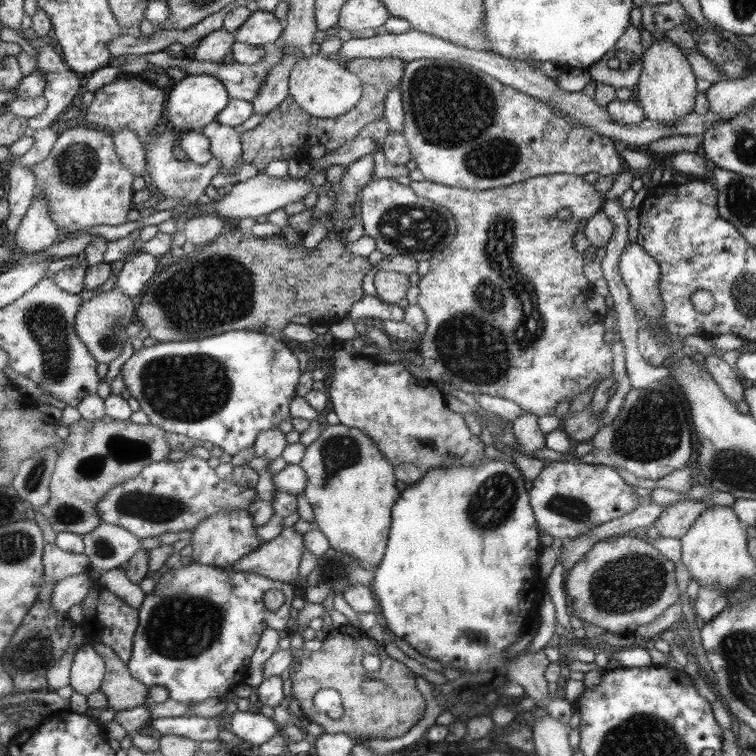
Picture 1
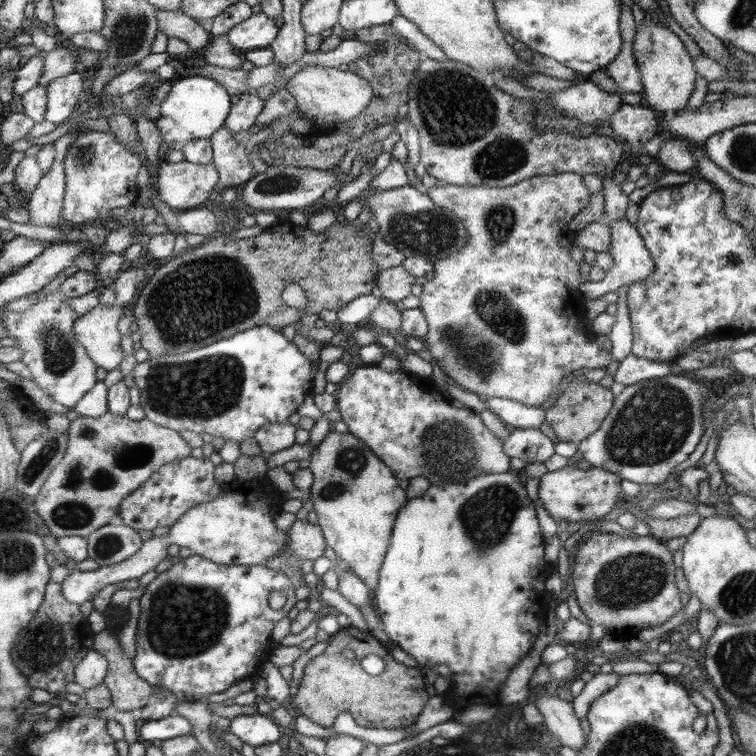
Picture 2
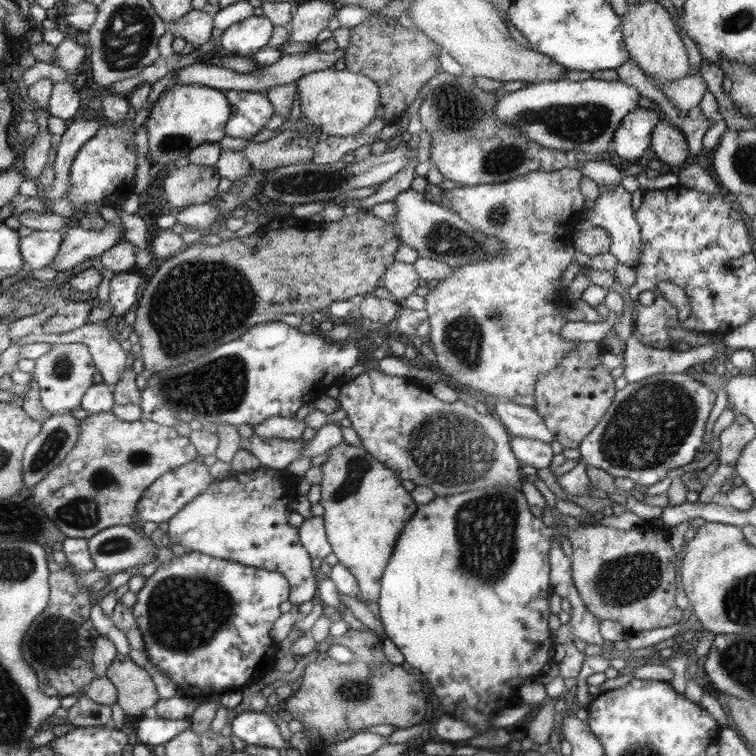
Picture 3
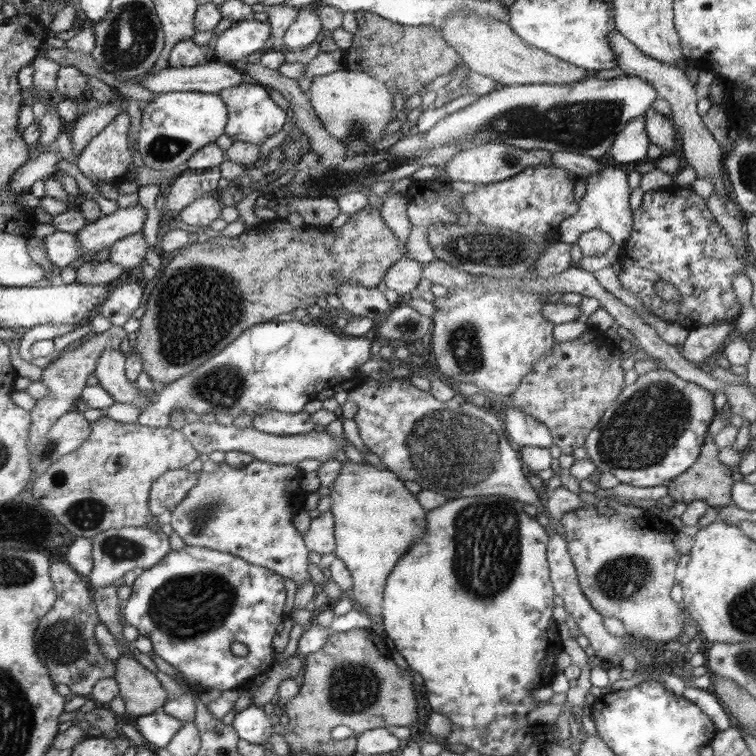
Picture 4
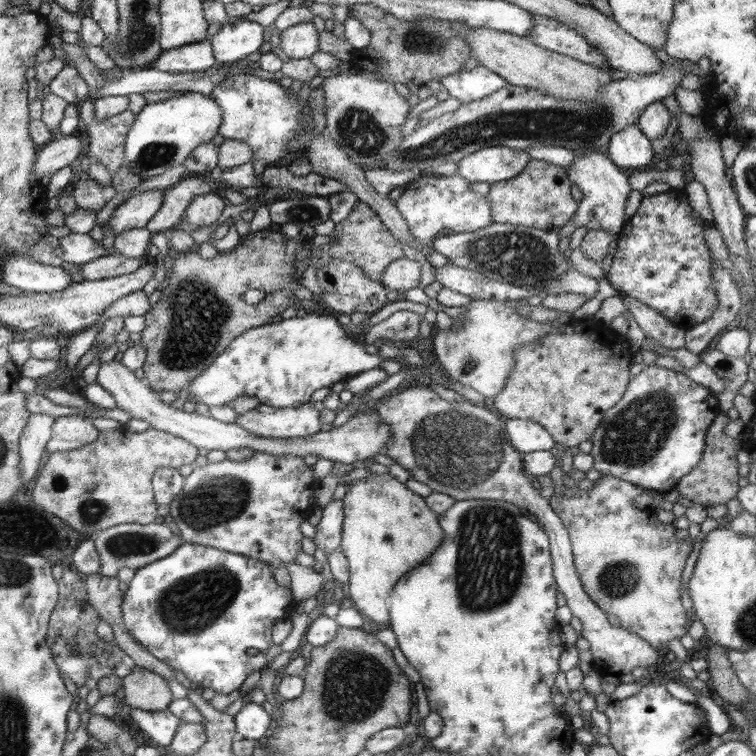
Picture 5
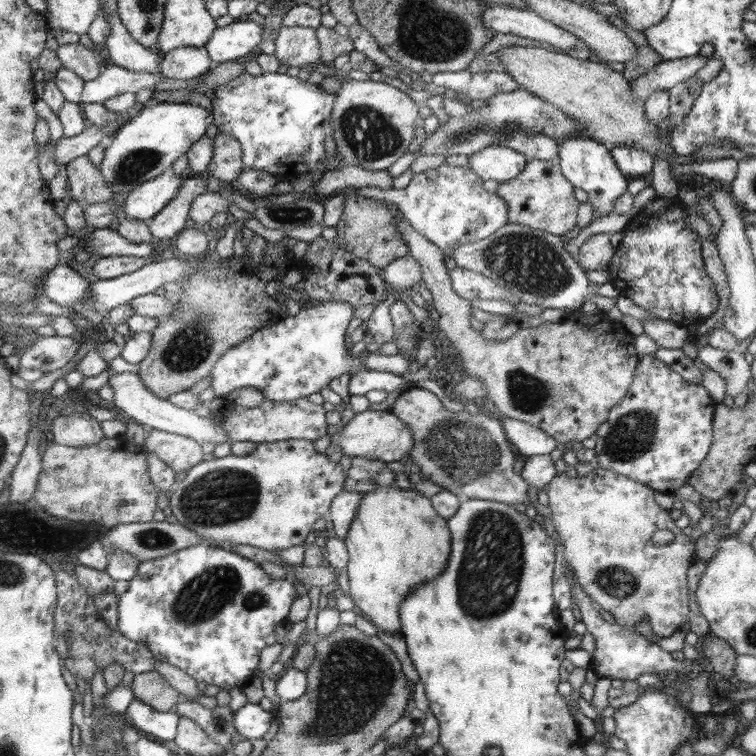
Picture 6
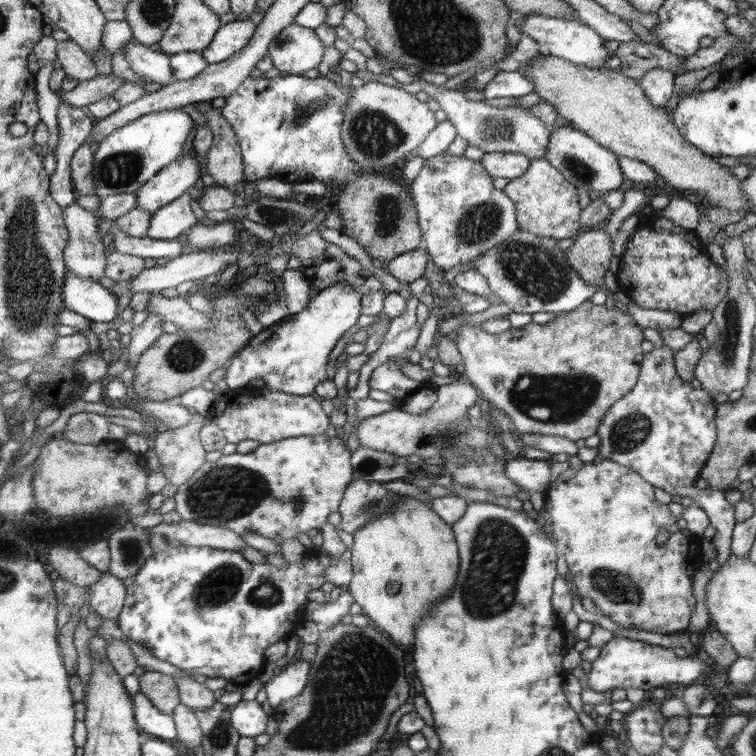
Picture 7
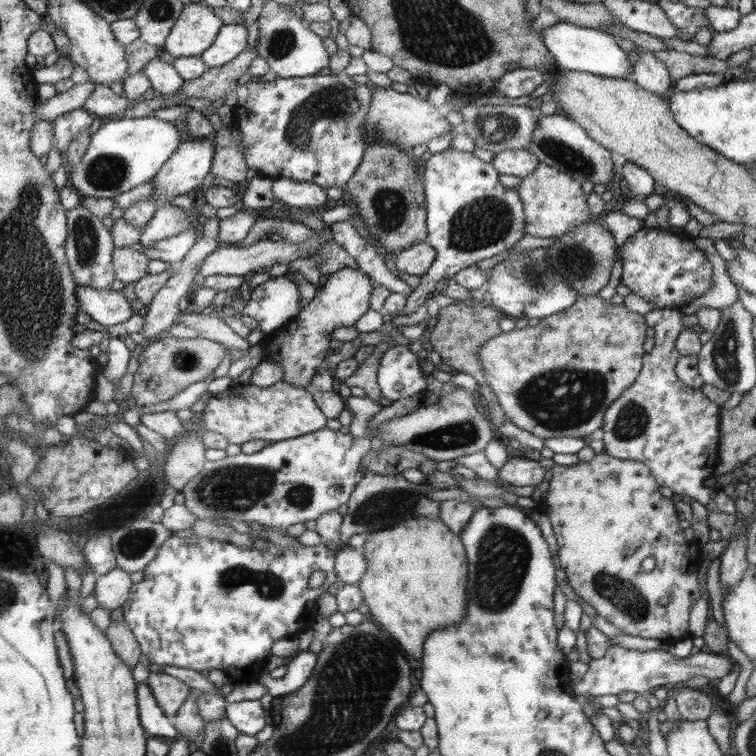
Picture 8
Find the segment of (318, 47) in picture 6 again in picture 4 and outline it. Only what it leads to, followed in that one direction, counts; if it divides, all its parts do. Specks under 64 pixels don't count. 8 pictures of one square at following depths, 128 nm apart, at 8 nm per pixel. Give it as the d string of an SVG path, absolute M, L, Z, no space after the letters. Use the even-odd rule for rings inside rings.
M315 6L302 7L298 11L298 18L292 27L281 38L286 50L290 52L303 51L316 42L323 27L316 14Z

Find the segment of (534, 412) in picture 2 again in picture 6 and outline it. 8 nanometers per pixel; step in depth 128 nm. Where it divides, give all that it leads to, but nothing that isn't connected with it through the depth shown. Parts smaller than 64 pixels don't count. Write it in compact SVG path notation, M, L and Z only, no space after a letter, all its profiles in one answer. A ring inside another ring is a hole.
M503 417L501 421L506 427L508 438L523 457L550 455L550 452L558 446L558 441L553 436L550 436L546 431L540 430L537 426L506 417Z

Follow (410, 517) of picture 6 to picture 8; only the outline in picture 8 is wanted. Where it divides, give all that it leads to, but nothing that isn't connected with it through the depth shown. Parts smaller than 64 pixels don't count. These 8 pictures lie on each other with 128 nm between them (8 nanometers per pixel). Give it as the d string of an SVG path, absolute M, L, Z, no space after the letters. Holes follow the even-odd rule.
M410 518L386 530L368 534L361 550L364 559L368 561L368 568L357 585L363 594L363 601L370 609L368 617L388 630L410 657L422 659L423 644L428 640L428 634L456 626L465 617L467 594L464 592L470 568L463 540L440 519Z

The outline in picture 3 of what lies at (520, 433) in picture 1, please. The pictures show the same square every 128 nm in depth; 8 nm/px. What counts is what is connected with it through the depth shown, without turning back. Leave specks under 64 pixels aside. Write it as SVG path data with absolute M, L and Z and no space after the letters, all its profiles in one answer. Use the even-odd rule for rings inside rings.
M515 436L512 437L511 445L512 450L515 451L515 457L519 458L524 465L530 464L537 469L553 467L551 462L554 452L550 443L525 436Z

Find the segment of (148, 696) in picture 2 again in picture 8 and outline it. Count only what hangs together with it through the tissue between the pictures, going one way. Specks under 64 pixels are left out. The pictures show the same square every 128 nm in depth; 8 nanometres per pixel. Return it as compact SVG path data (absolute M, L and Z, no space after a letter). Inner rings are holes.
M151 672L146 681L151 687L152 694L155 695L156 702L171 718L179 712L192 691L187 683L165 672Z

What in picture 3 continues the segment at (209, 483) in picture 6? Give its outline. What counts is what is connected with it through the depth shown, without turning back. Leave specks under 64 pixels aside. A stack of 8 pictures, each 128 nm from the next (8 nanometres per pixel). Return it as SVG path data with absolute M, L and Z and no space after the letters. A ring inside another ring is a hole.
M261 466L248 474L232 472L228 479L214 479L208 490L168 522L170 528L165 534L165 542L181 544L187 552L280 572L292 585L289 597L292 604L313 601L319 588L312 569L313 559L307 548L300 544L298 530L288 524L288 504L298 498L298 477L287 469Z

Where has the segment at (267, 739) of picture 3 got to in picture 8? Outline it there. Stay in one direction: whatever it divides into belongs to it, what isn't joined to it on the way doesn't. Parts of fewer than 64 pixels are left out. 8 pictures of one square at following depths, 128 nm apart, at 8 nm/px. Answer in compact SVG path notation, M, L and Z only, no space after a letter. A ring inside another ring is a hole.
M243 700L242 702L228 702L225 717L240 733L254 736L266 726L264 712L266 710L260 706L260 700Z

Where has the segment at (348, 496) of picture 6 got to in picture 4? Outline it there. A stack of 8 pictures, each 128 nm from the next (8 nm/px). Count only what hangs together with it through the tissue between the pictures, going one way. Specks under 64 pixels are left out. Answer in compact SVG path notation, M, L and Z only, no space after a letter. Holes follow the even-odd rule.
M330 510L329 512L320 514L318 518L312 519L310 528L308 528L308 531L304 534L304 539L308 551L321 555L335 553L335 520Z

